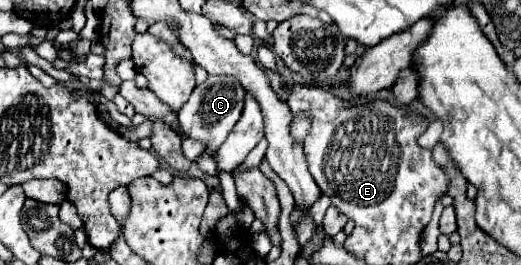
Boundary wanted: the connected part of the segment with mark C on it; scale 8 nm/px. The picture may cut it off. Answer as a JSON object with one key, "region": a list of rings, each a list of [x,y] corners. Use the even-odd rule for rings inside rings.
{"region":[[[209,75],[205,83],[193,89],[189,101],[177,113],[181,133],[189,139],[201,141],[205,145],[205,153],[213,159],[213,151],[217,151],[217,147],[225,143],[229,131],[235,127],[237,119],[241,117],[243,95],[245,95],[245,89],[231,75]]]}

